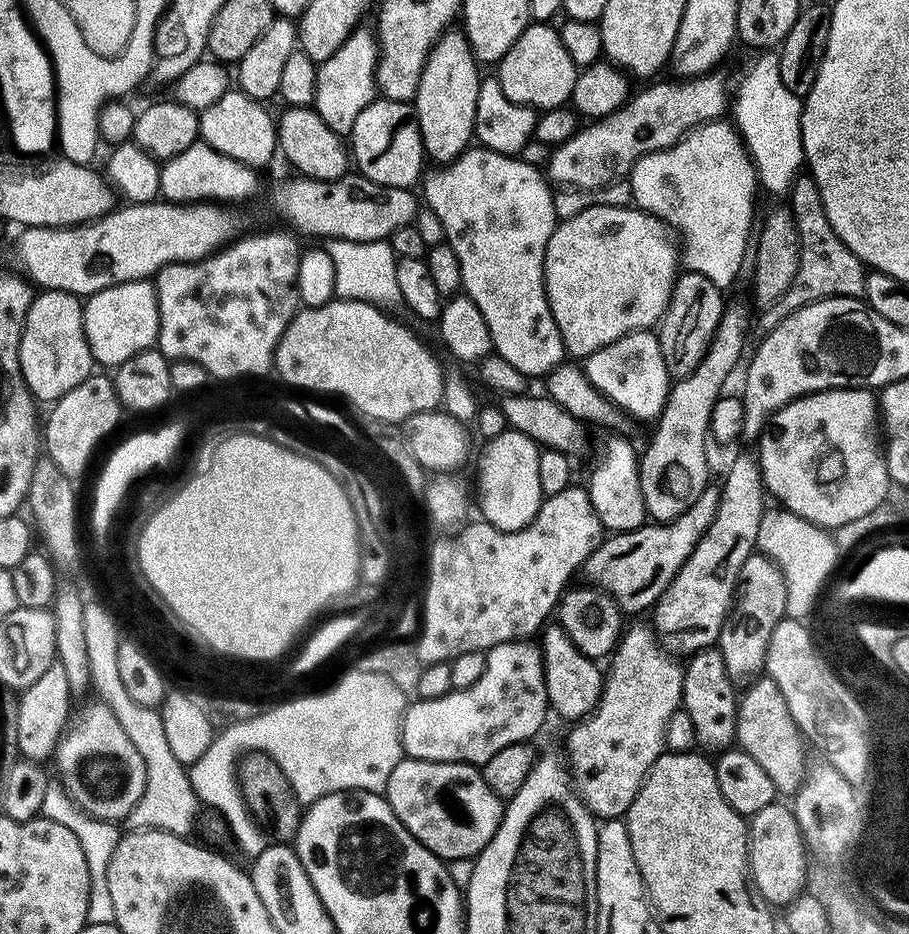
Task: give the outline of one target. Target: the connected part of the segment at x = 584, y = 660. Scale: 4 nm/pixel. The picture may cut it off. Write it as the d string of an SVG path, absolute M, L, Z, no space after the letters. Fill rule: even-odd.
M549 623L543 629L538 643L540 653L544 655L544 681L551 711L557 712L564 720L572 720L571 722L579 722L591 716L596 711L600 693L604 690L601 665L589 656L583 656L559 623Z

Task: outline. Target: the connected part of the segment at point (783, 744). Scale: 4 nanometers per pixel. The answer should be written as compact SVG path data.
M752 686L748 692L739 697L736 710L736 738L735 743L743 751L754 758L762 770L770 775L770 782L774 782L777 793L795 793L803 783L806 775L806 761L804 762L805 737L802 735L793 715L790 714L789 706L782 698L782 694L775 686L760 688Z

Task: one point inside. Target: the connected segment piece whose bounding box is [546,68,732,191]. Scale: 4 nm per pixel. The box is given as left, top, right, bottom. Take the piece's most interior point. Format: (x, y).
(660, 116)

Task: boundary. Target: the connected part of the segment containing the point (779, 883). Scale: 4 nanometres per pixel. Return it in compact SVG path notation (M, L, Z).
M780 803L767 804L750 820L750 876L755 891L772 906L788 906L805 891L810 860L793 809Z

